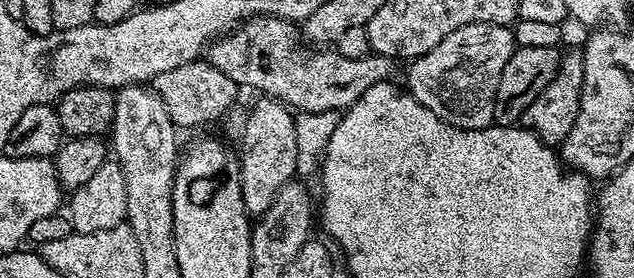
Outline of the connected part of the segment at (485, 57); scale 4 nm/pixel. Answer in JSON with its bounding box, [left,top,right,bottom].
[405,21,515,129]

